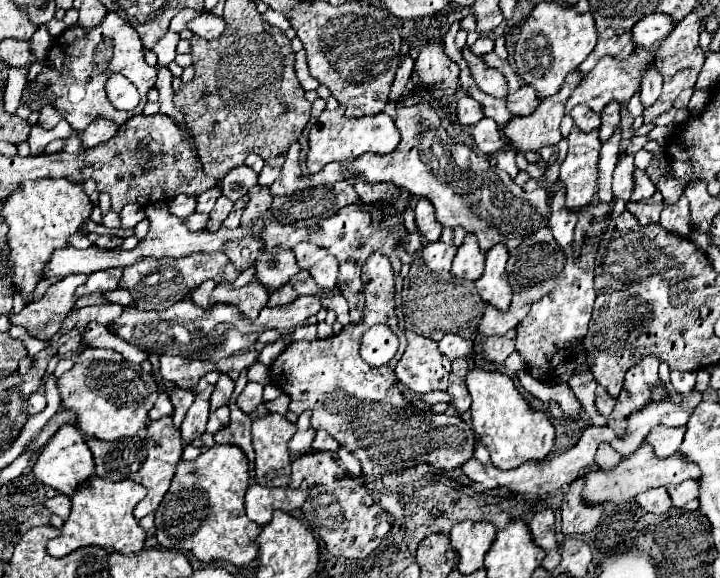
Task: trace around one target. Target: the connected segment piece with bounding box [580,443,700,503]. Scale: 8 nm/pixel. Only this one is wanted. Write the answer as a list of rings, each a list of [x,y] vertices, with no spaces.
[[[644,443],[638,451],[634,451],[630,457],[622,459],[616,469],[612,471],[582,471],[580,475],[586,477],[586,485],[584,485],[584,501],[586,503],[622,503],[622,501],[630,501],[632,497],[636,497],[638,493],[644,493],[648,489],[660,487],[660,485],[670,485],[670,483],[680,483],[684,479],[700,479],[700,469],[696,463],[690,463],[682,453],[674,453],[666,459],[658,459],[654,455],[654,449],[650,447],[650,443]]]

